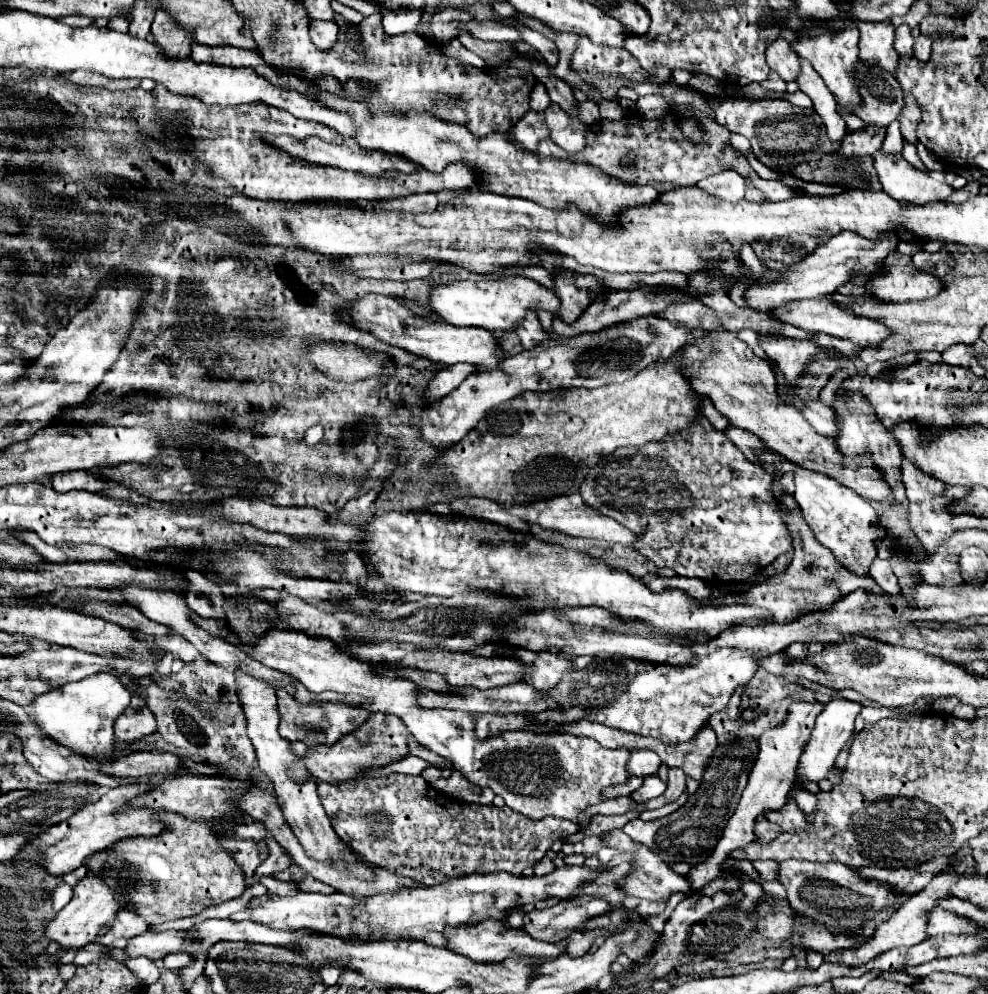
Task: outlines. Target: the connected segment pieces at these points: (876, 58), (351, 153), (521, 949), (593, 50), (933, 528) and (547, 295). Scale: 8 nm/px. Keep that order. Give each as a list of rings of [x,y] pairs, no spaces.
[[[887,20],[887,22],[855,22],[861,38],[859,38],[859,58],[867,64],[867,66],[879,66],[885,72],[891,72],[891,76],[895,76],[895,66],[899,64],[899,54],[893,48],[893,40],[895,40],[895,26]]]
[[[309,136],[307,140],[291,140],[291,138],[275,138],[275,148],[283,148],[283,152],[291,152],[295,158],[313,162],[313,164],[321,164],[321,166],[335,166],[341,170],[351,170],[351,172],[359,172],[359,174],[367,174],[367,176],[385,176],[389,172],[415,172],[421,170],[421,164],[415,164],[409,158],[403,158],[401,154],[389,154],[383,150],[365,150],[363,146],[359,146],[355,142],[355,138],[351,136],[341,136],[341,144],[329,144],[321,138],[313,138]]]
[[[483,920],[481,924],[477,926],[455,926],[455,928],[447,928],[445,934],[443,934],[449,942],[449,948],[457,954],[463,954],[463,956],[469,956],[471,960],[477,960],[477,962],[497,962],[497,960],[505,960],[507,956],[511,954],[525,954],[525,956],[543,956],[543,958],[557,958],[565,952],[567,944],[557,942],[557,944],[551,944],[551,942],[543,942],[543,940],[537,940],[537,938],[531,938],[525,930],[521,928],[511,928],[507,926],[505,922],[499,922],[499,920]]]
[[[583,38],[571,58],[571,68],[575,68],[581,76],[583,82],[591,84],[594,89],[597,89],[604,100],[618,101],[617,90],[623,86],[623,82],[619,80],[621,76],[627,78],[627,80],[637,80],[637,82],[645,82],[649,76],[655,76],[659,82],[667,82],[671,78],[671,72],[663,66],[659,68],[651,68],[651,70],[643,70],[639,66],[639,62],[635,60],[633,54],[629,54],[627,50],[621,50],[621,48],[609,48],[609,46],[597,46],[593,44],[591,40]]]
[[[901,460],[901,476],[903,476],[903,484],[907,490],[907,498],[911,502],[911,514],[909,514],[909,524],[913,528],[913,532],[917,534],[919,542],[925,548],[935,548],[939,544],[943,544],[945,540],[949,540],[957,530],[951,528],[951,502],[943,496],[945,484],[935,480],[935,476],[927,476],[927,472],[919,472],[919,468],[915,468],[915,464],[911,464],[911,460]]]
[[[507,276],[505,280],[457,280],[431,292],[431,306],[439,318],[455,326],[477,326],[489,332],[511,332],[523,326],[527,310],[547,310],[553,316],[559,312],[559,296],[553,290],[525,276]]]

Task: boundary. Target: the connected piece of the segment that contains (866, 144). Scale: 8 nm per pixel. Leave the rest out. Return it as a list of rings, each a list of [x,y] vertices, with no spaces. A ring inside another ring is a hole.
[[[867,124],[863,130],[849,132],[839,146],[839,154],[843,156],[865,156],[865,154],[875,154],[881,144],[883,144],[885,128],[881,126],[871,126]]]

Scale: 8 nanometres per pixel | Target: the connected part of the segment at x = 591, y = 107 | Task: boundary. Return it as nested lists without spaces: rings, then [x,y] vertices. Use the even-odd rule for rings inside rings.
[[[585,100],[579,106],[579,118],[583,118],[583,124],[593,124],[599,120],[599,104],[595,100]]]

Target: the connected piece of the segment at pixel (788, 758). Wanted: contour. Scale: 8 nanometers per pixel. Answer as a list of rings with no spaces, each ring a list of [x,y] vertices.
[[[793,702],[789,706],[789,714],[787,720],[779,726],[779,728],[771,728],[767,732],[763,732],[763,736],[759,738],[759,754],[755,760],[755,766],[749,774],[749,784],[741,794],[737,810],[733,812],[733,816],[729,818],[721,840],[717,842],[717,846],[713,848],[713,852],[703,860],[691,866],[687,880],[691,880],[691,888],[703,888],[703,884],[711,882],[713,878],[719,876],[721,872],[721,864],[729,858],[729,854],[737,848],[747,846],[749,842],[755,840],[755,820],[757,816],[763,816],[769,810],[779,810],[785,800],[787,794],[791,790],[791,786],[797,780],[797,764],[799,764],[799,756],[803,752],[803,746],[807,744],[809,736],[811,736],[811,728],[815,724],[815,718],[821,714],[823,704],[815,702],[815,704],[805,704],[805,702]]]

